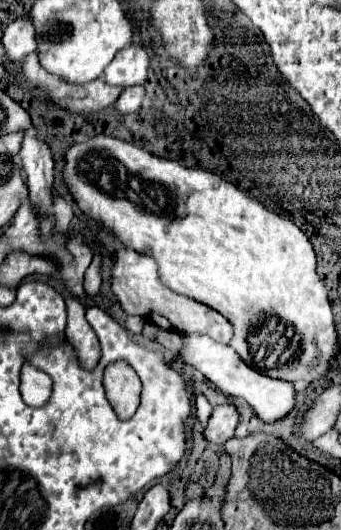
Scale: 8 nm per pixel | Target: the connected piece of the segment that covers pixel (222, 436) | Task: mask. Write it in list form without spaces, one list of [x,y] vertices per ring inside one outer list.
[[[231,404],[215,406],[211,412],[211,418],[203,430],[203,438],[211,444],[225,444],[229,438],[233,438],[233,430],[239,422],[237,408]]]

